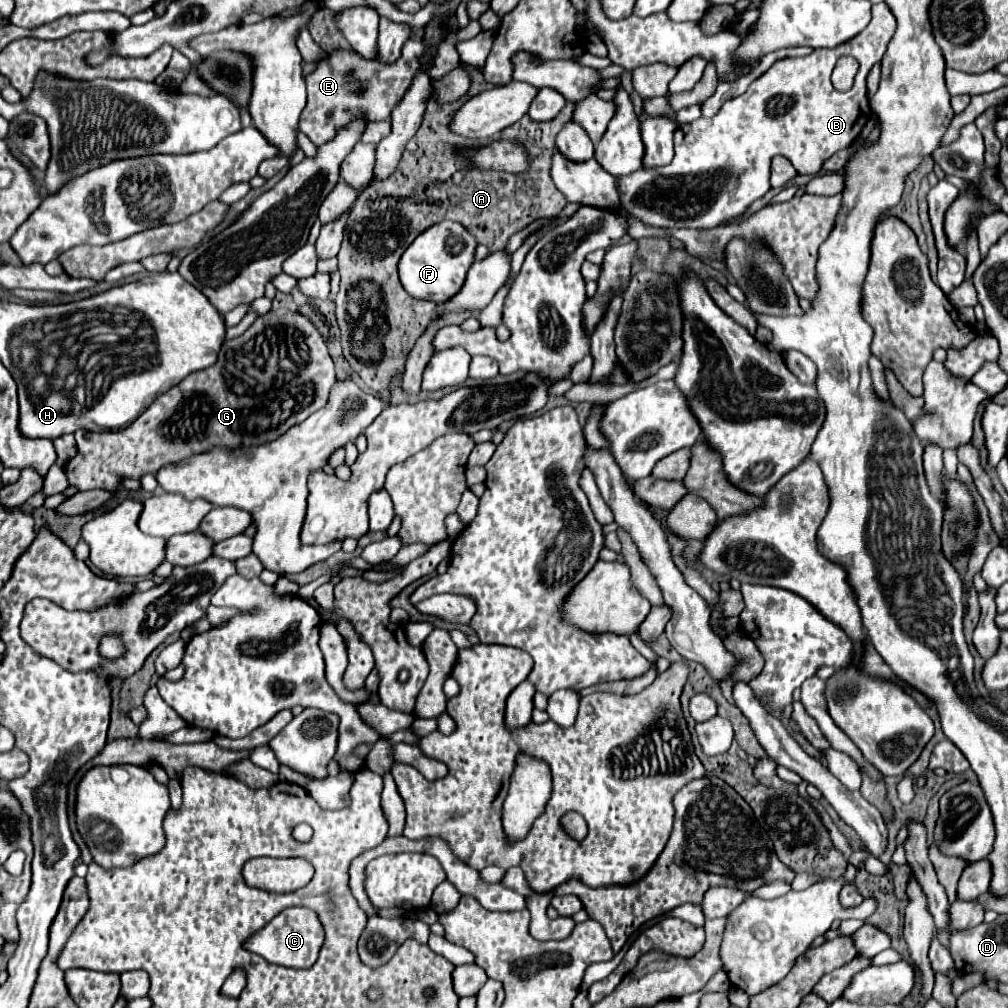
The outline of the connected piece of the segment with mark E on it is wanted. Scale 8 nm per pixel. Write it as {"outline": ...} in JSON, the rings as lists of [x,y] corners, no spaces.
{"outline":[[[409,39],[403,45],[403,53],[395,63],[385,65],[379,61],[367,61],[363,67],[363,77],[359,53],[347,49],[331,51],[323,61],[317,61],[315,69],[305,77],[307,107],[303,109],[299,129],[313,141],[313,145],[323,145],[331,141],[339,129],[347,127],[359,117],[365,117],[367,121],[389,119],[393,107],[399,103],[399,99],[403,99],[405,91],[411,87],[426,49],[427,45],[419,39]]]}

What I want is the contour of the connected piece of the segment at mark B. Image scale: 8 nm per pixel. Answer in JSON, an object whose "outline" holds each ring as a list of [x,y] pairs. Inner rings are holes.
{"outline":[[[885,3],[873,5],[871,23],[853,37],[851,41],[835,47],[835,49],[815,49],[807,57],[797,59],[781,59],[767,73],[763,73],[757,81],[749,85],[749,89],[729,99],[717,115],[711,119],[697,119],[687,125],[679,125],[675,131],[675,157],[663,169],[639,169],[627,177],[617,179],[619,191],[623,193],[623,205],[627,205],[627,213],[635,213],[641,221],[655,227],[693,227],[693,229],[709,229],[717,227],[721,221],[741,215],[755,199],[763,197],[769,191],[769,165],[775,155],[787,157],[797,173],[801,175],[817,175],[825,159],[835,155],[837,151],[849,147],[865,123],[871,117],[869,99],[865,95],[865,77],[875,63],[883,59],[885,47],[895,31],[895,17]],[[853,55],[859,61],[859,73],[855,77],[855,85],[851,91],[837,91],[831,85],[831,71],[839,57]]]}

